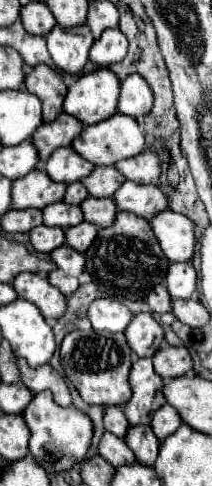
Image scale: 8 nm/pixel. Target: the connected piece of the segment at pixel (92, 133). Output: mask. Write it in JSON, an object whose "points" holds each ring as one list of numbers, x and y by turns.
{"points":[[115,113,111,119,103,119,103,123,85,127,85,131,73,139,71,147,93,165,115,165,121,159,145,151,145,141,133,117]]}

